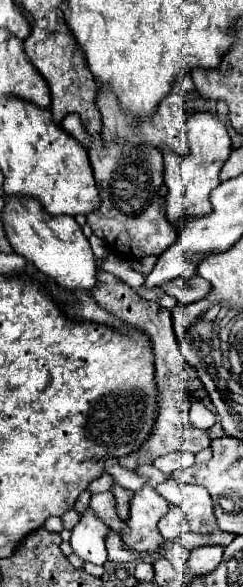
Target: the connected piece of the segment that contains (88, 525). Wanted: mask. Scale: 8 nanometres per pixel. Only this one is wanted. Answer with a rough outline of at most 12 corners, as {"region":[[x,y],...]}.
{"region":[[85,509],[71,531],[73,553],[103,565],[109,527]]}

